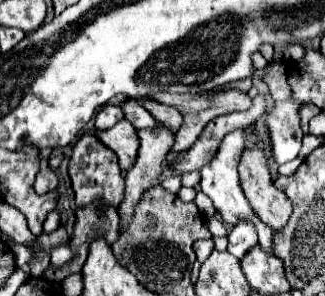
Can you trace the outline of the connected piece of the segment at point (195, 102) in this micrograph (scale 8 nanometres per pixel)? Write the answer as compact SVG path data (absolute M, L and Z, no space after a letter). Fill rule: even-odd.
M235 89L207 91L207 93L195 93L195 95L189 95L189 93L185 93L185 95L175 95L175 93L155 93L155 95L149 95L149 97L155 99L155 101L161 101L161 103L165 103L165 105L175 107L175 109L185 117L181 129L179 129L177 135L175 135L173 149L169 151L169 155L167 155L165 161L169 161L169 157L177 157L177 153L185 153L185 149L189 149L189 147L193 147L193 141L197 141L197 137L201 135L201 129L205 129L205 125L207 125L209 121L213 121L215 117L227 115L227 113L233 113L233 111L247 111L247 109L251 107L249 95L247 95L245 91L235 91Z

